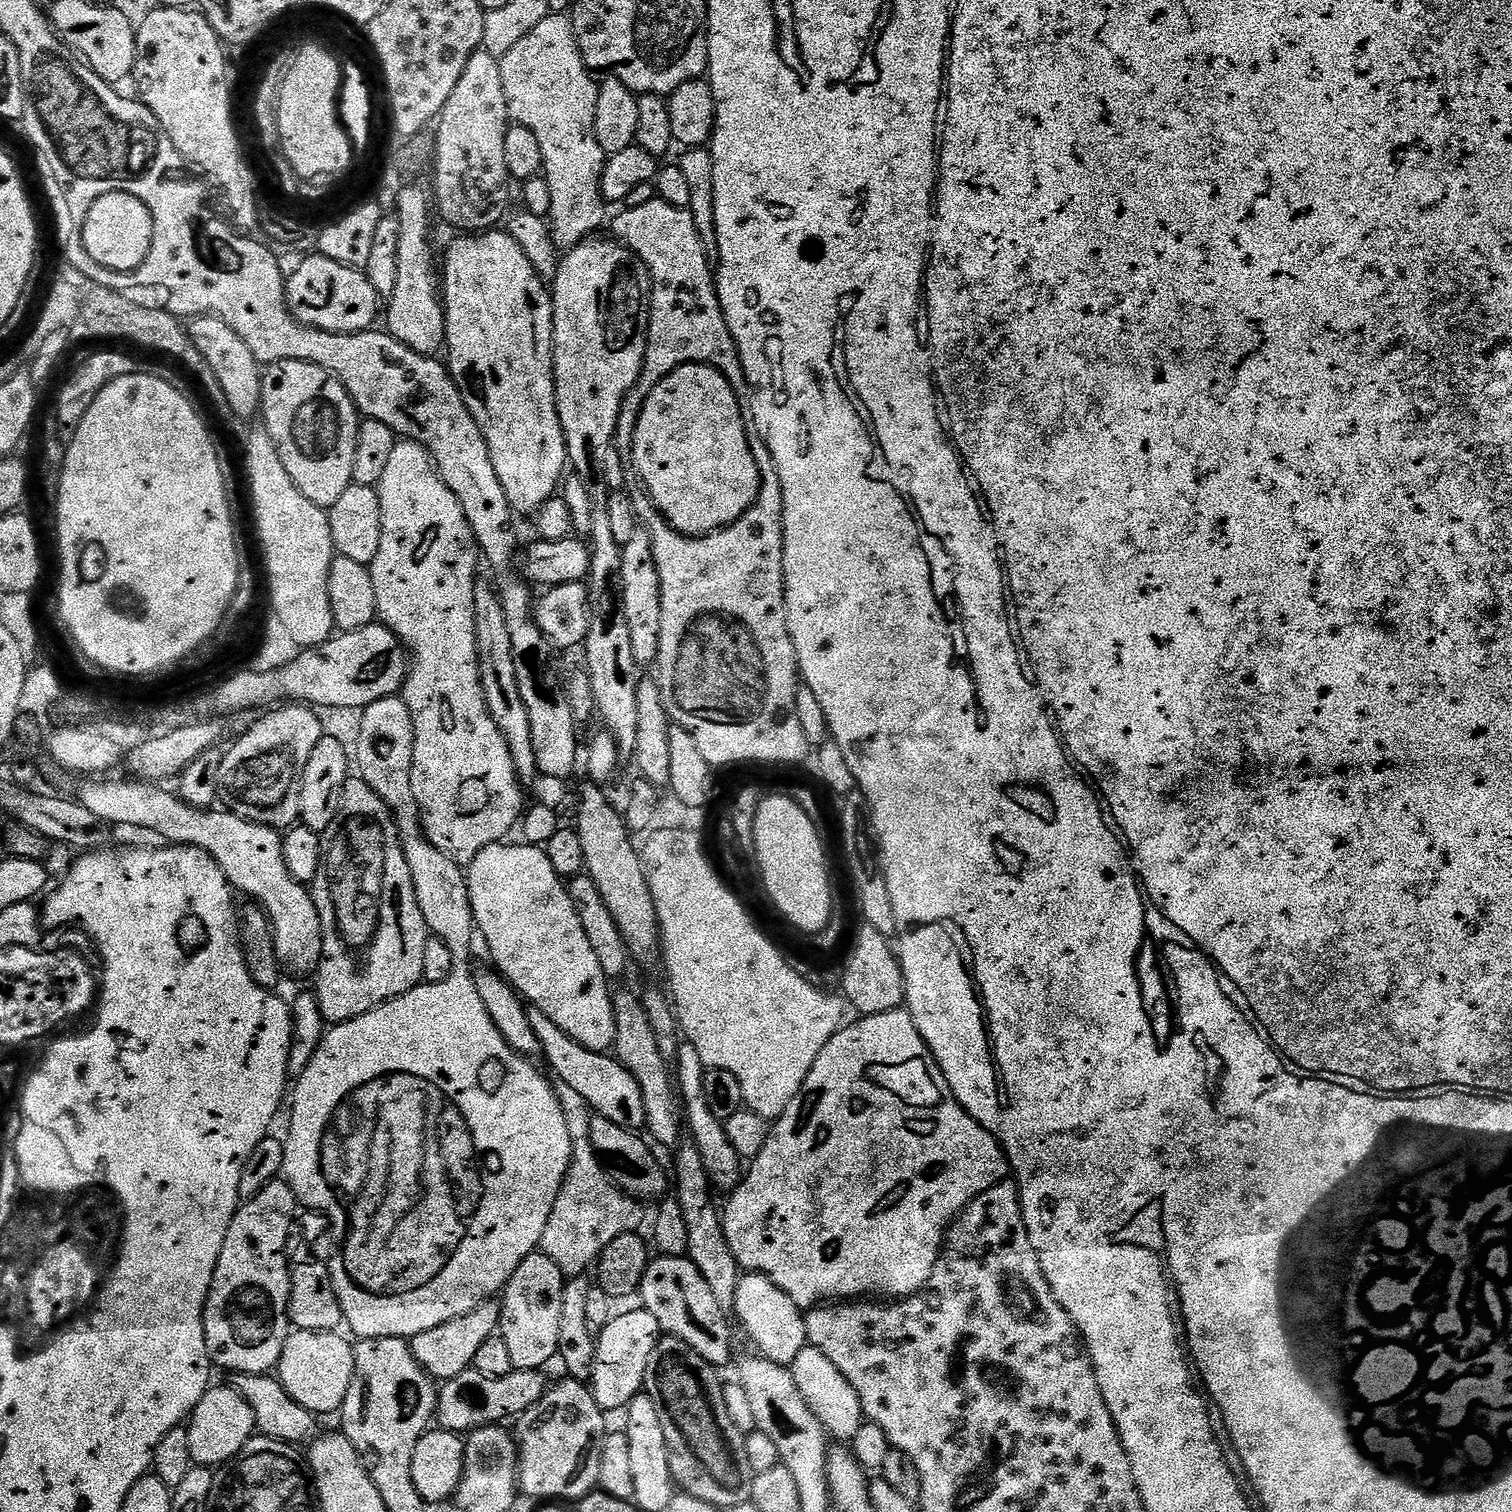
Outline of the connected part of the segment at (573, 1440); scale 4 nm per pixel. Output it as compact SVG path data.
M564 1380L545 1391L544 1397L515 1421L514 1437L519 1449L518 1488L521 1493L536 1500L579 1501L597 1487L600 1479L600 1450L606 1443L604 1437L606 1414L592 1397L591 1387L576 1380Z

